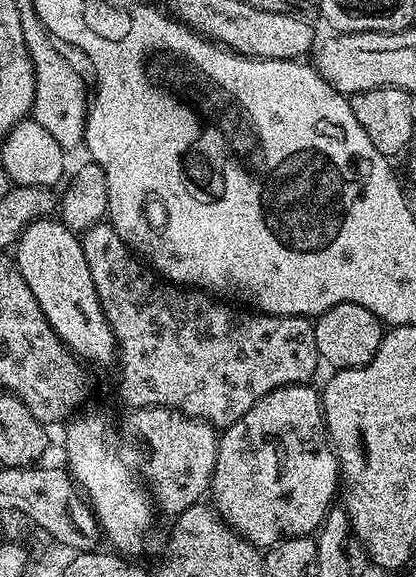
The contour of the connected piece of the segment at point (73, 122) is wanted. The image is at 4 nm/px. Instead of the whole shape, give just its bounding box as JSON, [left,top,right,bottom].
[23,20,87,148]

